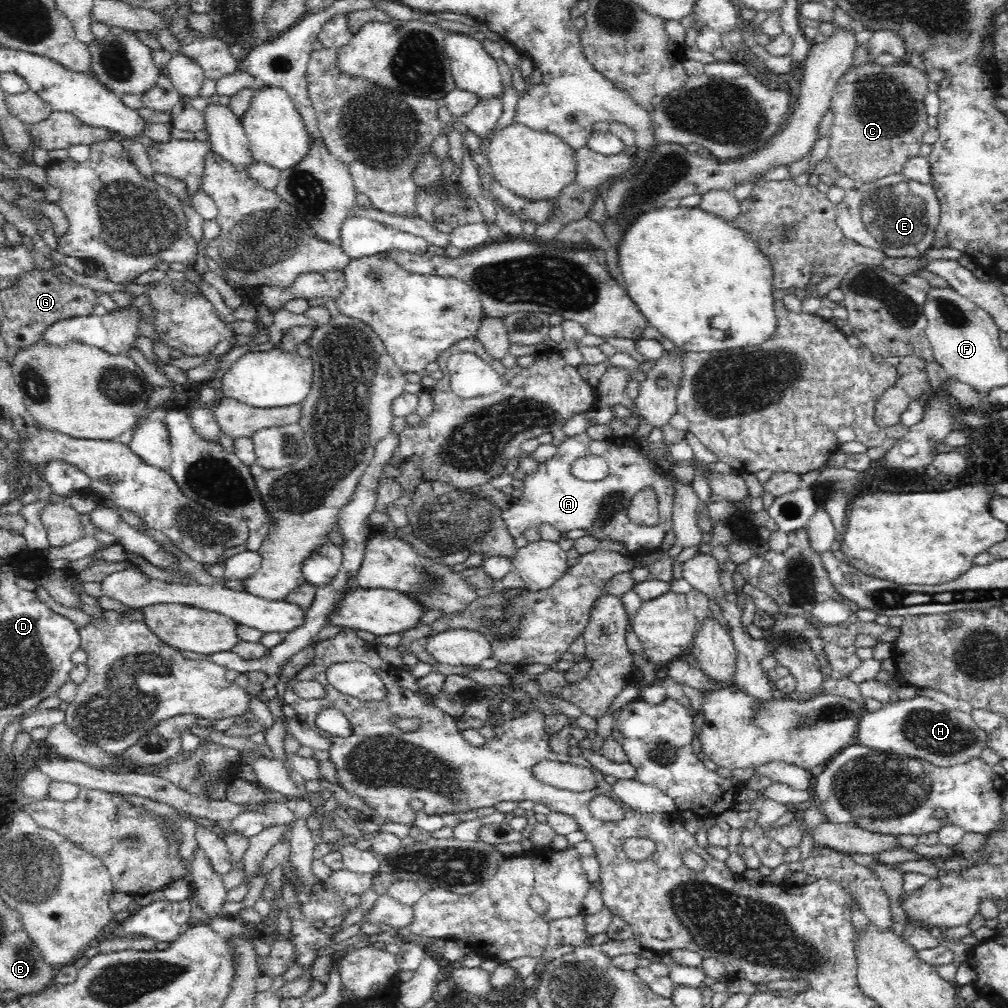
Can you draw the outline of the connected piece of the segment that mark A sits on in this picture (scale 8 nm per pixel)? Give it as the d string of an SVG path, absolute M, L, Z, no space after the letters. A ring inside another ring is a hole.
M582 433L565 439L557 446L556 454L550 460L540 463L534 472L524 476L521 494L513 500L510 507L501 509L502 520L509 528L510 535L516 539L522 537L525 530L536 529L539 524L550 524L561 534L582 528L586 531L586 536L596 536L600 540L604 540L604 538L618 540L618 542L626 544L626 548L630 552L652 552L654 548L659 548L666 534L673 530L672 514L675 488L670 485L670 481L666 480L666 475L664 475L666 466L657 460L649 460L642 452L641 447L642 444L639 445L632 436L612 437L600 441L593 440L586 433ZM589 454L604 457L608 461L608 476L604 480L584 482L572 475L570 468L572 468L573 462ZM646 487L652 487L658 495L659 521L656 526L639 526L639 524L632 522L627 515L634 495Z

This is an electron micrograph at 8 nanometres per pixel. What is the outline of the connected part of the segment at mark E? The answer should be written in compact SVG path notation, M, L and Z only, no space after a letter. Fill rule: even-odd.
M902 173L845 190L842 202L836 205L836 222L846 238L892 258L916 258L926 254L933 247L940 214L940 201L934 189L906 178Z

